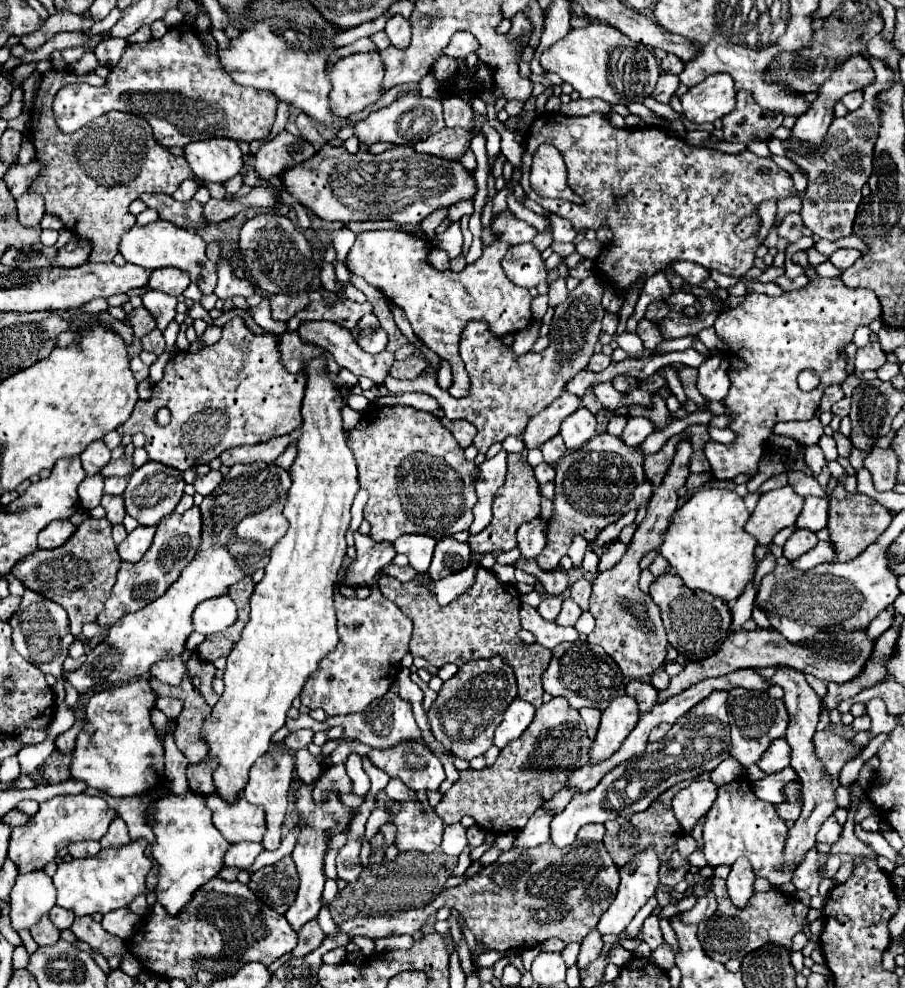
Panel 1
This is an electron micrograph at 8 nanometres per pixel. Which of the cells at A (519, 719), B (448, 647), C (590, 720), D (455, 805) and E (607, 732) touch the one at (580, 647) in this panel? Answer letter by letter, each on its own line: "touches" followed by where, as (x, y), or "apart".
A: apart
B: touches (544, 671)
C: touches (591, 707)
D: touches (567, 701)
E: touches (612, 701)

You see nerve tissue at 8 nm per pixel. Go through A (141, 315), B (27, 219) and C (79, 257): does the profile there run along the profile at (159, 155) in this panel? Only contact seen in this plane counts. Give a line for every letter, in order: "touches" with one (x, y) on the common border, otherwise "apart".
A: apart
B: touches (41, 197)
C: touches (87, 241)

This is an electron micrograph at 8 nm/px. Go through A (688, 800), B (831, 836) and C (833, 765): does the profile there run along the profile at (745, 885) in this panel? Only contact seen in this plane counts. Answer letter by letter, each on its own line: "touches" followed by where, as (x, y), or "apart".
A: apart
B: apart
C: apart

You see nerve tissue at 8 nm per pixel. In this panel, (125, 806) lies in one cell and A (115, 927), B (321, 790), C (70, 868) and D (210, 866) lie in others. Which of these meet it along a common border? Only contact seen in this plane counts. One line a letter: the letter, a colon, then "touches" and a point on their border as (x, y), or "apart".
A: apart
B: apart
C: touches (142, 838)
D: touches (154, 835)

